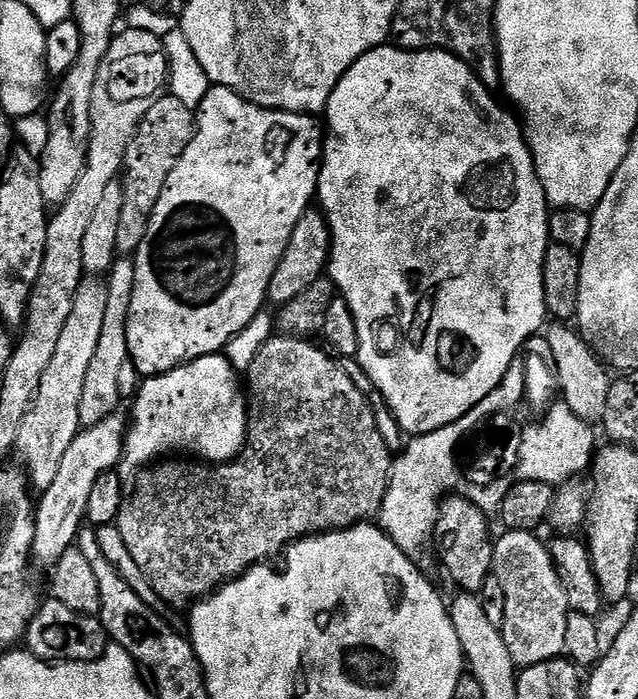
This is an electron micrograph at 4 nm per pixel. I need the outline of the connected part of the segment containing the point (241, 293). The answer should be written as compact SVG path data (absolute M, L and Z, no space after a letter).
M209 87L206 98L202 98L198 109L196 133L192 135L190 146L186 146L182 158L178 158L178 166L170 170L170 178L166 178L166 186L158 198L158 206L154 206L154 214L150 218L146 238L134 253L136 273L126 322L126 342L128 359L141 377L161 376L163 372L189 364L192 360L223 353L224 347L248 325L250 318L254 318L265 307L270 278L274 278L274 270L290 242L290 234L294 234L294 226L298 226L298 218L302 218L302 214L309 211L311 204L308 203L311 200L313 203L316 196L316 184L320 181L320 162L324 159L325 137L321 125L320 128L316 125L316 120L317 117L312 114L281 112L274 108L263 108L252 104L229 88Z

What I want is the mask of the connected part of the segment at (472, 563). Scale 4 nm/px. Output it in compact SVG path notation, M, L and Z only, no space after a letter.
M449 494L440 502L440 517L436 519L435 539L440 540L440 560L448 567L454 583L468 594L480 594L488 576L493 575L492 550L494 535L488 529L489 517L470 500Z

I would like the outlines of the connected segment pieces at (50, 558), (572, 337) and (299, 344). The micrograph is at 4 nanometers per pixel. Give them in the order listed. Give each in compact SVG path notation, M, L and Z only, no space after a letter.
M120 414L102 418L94 426L84 428L70 442L70 450L62 457L62 466L58 466L58 474L48 488L43 489L41 500L35 507L34 542L31 559L40 564L54 566L66 554L69 548L77 543L86 520L86 502L90 502L90 490L94 490L94 482L102 478L102 474L113 471L121 463L124 455L124 437L126 420Z
M564 322L553 323L553 328L547 329L548 344L546 343L547 351L550 353L550 360L556 363L556 376L560 379L560 388L564 391L562 396L563 403L567 404L579 420L585 422L596 422L603 417L606 410L606 394L610 394L610 372L602 363L599 356L596 355L592 345L587 344L583 336L575 327L569 326Z
M276 334L273 335L271 340L266 342L266 346L262 346L262 350L258 350L258 358L254 358L254 366L250 366L250 370L246 374L246 399L248 402L248 439L244 441L244 450L236 457L235 460L228 461L227 464L210 464L207 462L188 462L192 464L168 464L172 462L160 462L155 466L149 466L139 473L135 477L136 489L131 489L130 495L125 499L124 505L120 508L120 513L116 519L116 529L122 534L122 542L126 542L126 550L130 550L130 554L134 558L137 569L142 573L146 579L152 583L152 588L161 596L164 600L188 600L187 602L196 602L201 598L207 598L212 595L213 592L224 587L229 580L236 580L240 576L243 576L245 572L250 568L256 567L261 562L271 561L271 556L279 557L281 553L287 549L288 545L297 541L302 540L306 536L313 534L319 534L321 532L338 532L341 528L352 528L355 524L361 522L372 522L379 517L380 507L382 502L386 498L386 490L388 489L388 478L392 475L392 466L394 463L394 456L386 444L383 441L382 434L379 433L378 424L375 422L375 410L372 409L369 397L364 397L364 392L359 388L358 385L352 381L352 376L339 364L339 359L331 360L326 353L320 348L315 348L314 345L308 344L307 339L297 338L291 334Z

